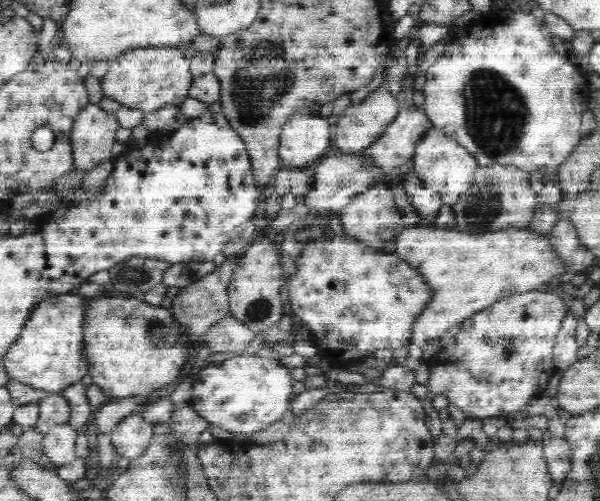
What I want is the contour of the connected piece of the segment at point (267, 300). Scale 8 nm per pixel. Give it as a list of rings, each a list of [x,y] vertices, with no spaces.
[[[260,237],[241,253],[240,263],[234,270],[232,281],[228,284],[231,316],[240,320],[254,333],[272,328],[285,315],[282,310],[284,303],[279,300],[279,291],[284,284],[284,272],[277,252],[270,239]]]

